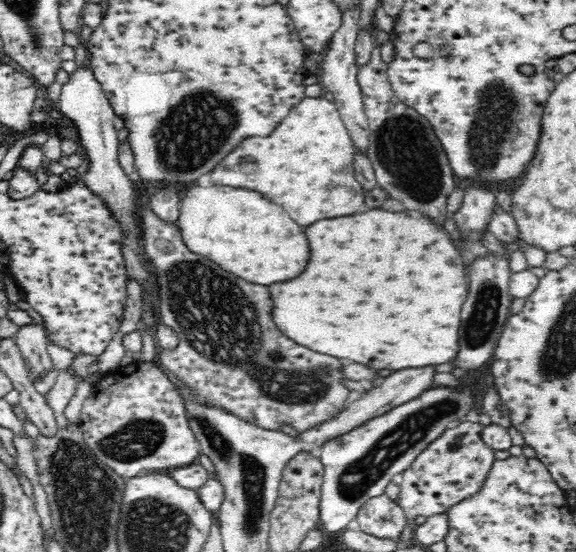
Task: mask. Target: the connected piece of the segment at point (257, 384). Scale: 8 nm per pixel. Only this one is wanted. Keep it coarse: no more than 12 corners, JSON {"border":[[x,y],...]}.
{"border":[[135,185],[155,363],[199,406],[303,433],[355,395],[269,287],[199,259]]}

